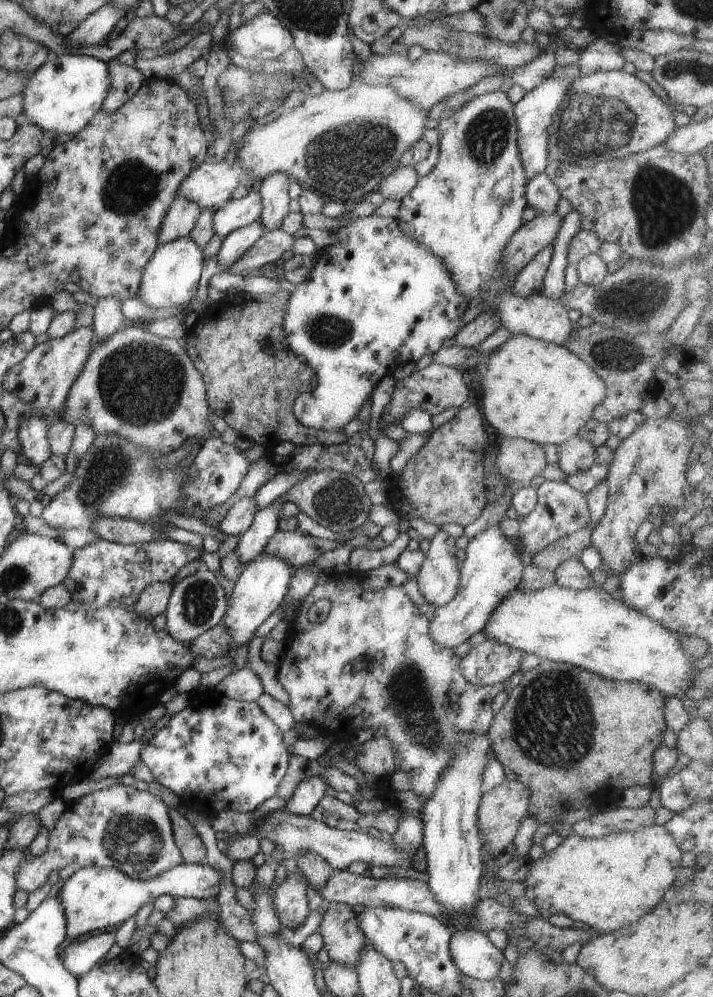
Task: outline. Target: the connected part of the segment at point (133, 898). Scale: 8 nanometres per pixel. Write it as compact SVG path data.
M183 863L148 880L135 880L114 868L88 866L74 872L60 888L58 898L66 912L66 937L74 940L82 934L104 930L108 926L122 925L135 916L147 903L154 902L162 895L174 898L193 897L196 899L216 899L220 892L220 872L206 864Z

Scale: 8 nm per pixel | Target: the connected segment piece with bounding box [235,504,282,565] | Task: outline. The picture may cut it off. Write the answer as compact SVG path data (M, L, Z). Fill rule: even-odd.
M274 504L262 508L257 512L252 526L240 536L235 552L242 564L252 562L264 550L270 538L273 538L274 534L279 531L280 508L282 506L274 506Z

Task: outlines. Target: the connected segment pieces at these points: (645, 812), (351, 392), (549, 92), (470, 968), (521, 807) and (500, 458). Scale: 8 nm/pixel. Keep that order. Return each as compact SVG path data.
M650 807L601 809L572 825L574 836L600 838L610 834L633 832L642 826L655 825L655 811Z
M376 214L365 218L354 218L348 220L342 228L334 229L334 236L336 239L331 246L325 250L318 250L315 256L314 268L308 274L308 280L298 284L296 289L291 293L290 300L288 300L288 308L286 308L286 316L284 316L284 332L286 332L286 344L294 354L300 354L316 372L317 382L315 390L303 393L293 405L293 414L296 419L307 428L314 428L320 431L338 431L344 429L346 424L356 418L356 414L360 412L360 408L371 402L372 392L379 384L379 382L391 375L392 372L406 360L416 363L423 356L434 355L444 344L444 340L454 338L458 334L458 330L465 326L462 322L464 312L467 312L466 298L458 294L456 284L448 272L448 268L444 266L444 262L418 240L406 236L400 228L395 217L380 217Z
M551 78L542 82L537 88L528 91L527 94L514 105L514 117L517 126L518 149L520 161L524 166L526 178L530 181L536 174L545 172L548 167L548 140L550 140L550 128L554 122L554 114L560 107L566 92L570 90L570 84L574 78Z
M475 929L458 930L452 934L450 955L462 975L484 981L498 978L505 960L503 950L496 948L484 933Z
M505 779L496 788L482 794L479 810L477 813L477 824L480 838L483 841L483 852L499 858L501 853L514 841L520 824L530 815L530 790L526 784L518 780Z
M502 438L498 443L499 450L496 454L496 468L509 482L522 482L529 486L530 482L542 476L547 464L545 451L542 445L523 439Z

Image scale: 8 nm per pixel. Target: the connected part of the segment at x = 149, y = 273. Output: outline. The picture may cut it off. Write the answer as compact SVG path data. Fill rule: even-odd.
M190 236L158 245L155 254L144 268L137 300L152 308L184 306L194 301L205 262L204 256L202 248Z

